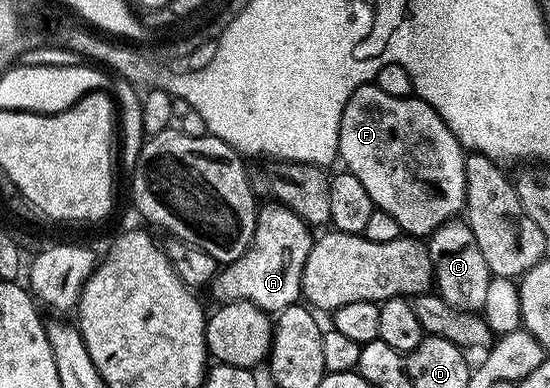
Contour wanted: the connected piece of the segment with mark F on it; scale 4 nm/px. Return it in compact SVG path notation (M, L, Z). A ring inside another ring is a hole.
M369 83L362 87L358 87L358 91L354 91L354 95L350 95L350 99L342 111L342 123L340 124L340 152L338 157L341 162L344 160L343 168L356 176L362 183L362 187L366 187L366 191L370 195L370 199L375 208L386 211L390 215L394 215L394 219L398 219L401 230L403 230L405 234L413 237L421 239L427 238L439 225L446 224L447 221L461 216L464 208L464 196L466 195L465 156L466 153L461 146L460 139L453 135L450 131L450 127L446 127L446 123L438 115L438 111L434 111L434 107L430 107L427 100L421 99L415 95L410 97L386 95L386 91L382 91L375 83Z

